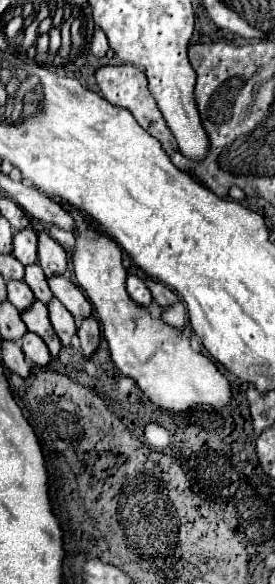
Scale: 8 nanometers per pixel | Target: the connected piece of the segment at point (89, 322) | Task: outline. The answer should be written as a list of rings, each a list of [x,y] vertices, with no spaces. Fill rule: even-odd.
[[[94,315],[82,319],[82,323],[78,327],[78,339],[80,339],[84,355],[86,357],[94,355],[94,351],[98,349],[98,341],[100,341],[100,325]]]

